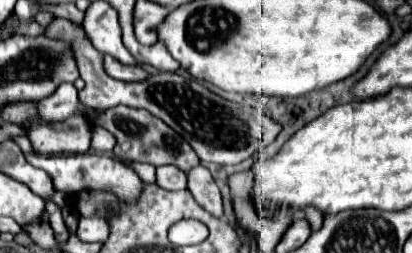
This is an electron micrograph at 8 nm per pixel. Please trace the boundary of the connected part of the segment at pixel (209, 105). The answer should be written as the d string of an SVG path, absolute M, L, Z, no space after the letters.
M53 17L45 31L47 37L61 37L71 43L81 79L85 81L85 89L79 91L79 101L91 109L109 109L115 105L129 105L137 109L147 109L155 117L161 117L169 127L173 127L197 153L201 163L219 163L219 165L237 165L257 151L263 151L275 137L281 133L281 125L267 117L261 109L239 105L225 101L223 97L205 89L199 81L189 75L179 73L157 73L139 83L125 83L113 79L103 69L101 53L89 43L81 25L73 25L73 21L65 21L63 17Z

